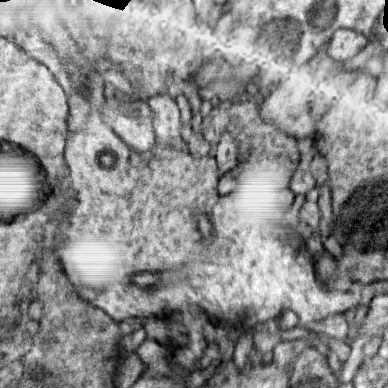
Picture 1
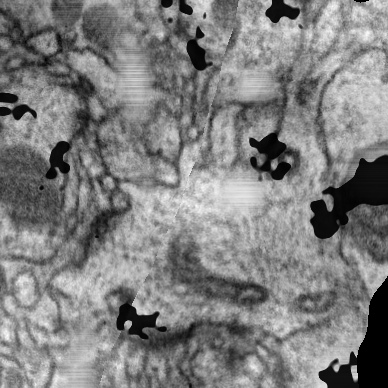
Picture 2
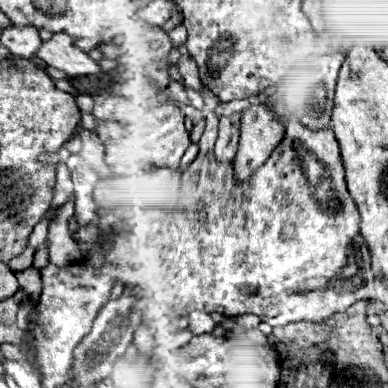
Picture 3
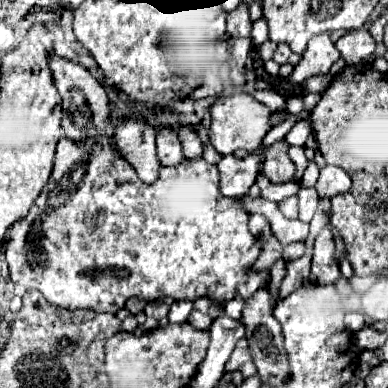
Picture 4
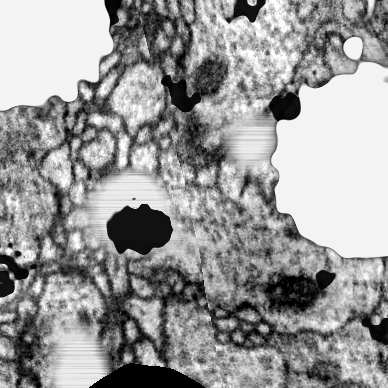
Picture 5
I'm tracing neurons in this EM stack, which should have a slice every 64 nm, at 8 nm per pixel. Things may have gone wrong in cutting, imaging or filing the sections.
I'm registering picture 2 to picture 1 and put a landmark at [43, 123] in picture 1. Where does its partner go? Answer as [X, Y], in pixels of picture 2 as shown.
[344, 124]

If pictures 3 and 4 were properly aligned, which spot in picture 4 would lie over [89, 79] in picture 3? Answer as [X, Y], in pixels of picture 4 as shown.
[295, 88]

